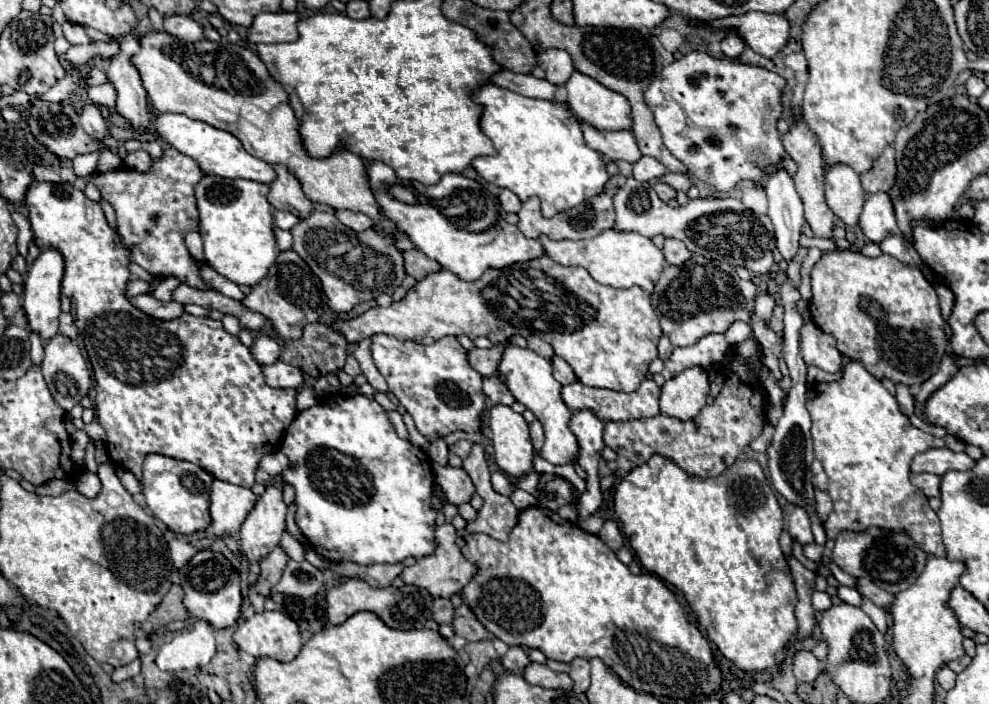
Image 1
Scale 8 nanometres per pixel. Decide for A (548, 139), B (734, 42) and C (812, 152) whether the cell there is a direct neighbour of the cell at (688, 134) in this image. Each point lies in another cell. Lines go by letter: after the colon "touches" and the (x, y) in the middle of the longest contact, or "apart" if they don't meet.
A: apart
B: touches (729, 57)
C: touches (783, 145)

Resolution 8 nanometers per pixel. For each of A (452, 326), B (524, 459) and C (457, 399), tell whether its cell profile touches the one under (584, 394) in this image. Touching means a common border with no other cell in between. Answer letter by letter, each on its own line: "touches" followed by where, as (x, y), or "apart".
A: touches (610, 388)
B: apart
C: apart

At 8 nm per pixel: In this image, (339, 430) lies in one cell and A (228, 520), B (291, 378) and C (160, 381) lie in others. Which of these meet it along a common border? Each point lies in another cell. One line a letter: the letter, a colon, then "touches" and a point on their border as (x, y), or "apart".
A: apart
B: apart
C: touches (285, 430)

